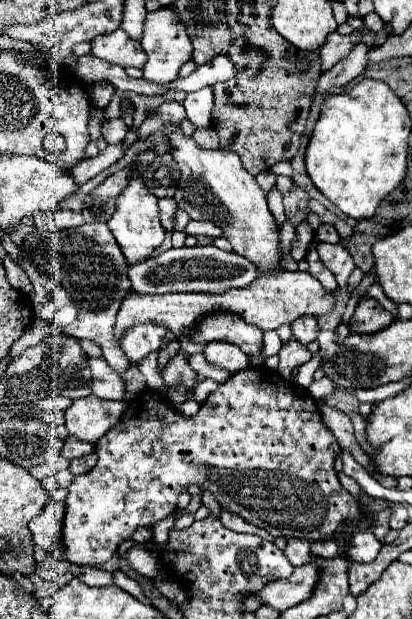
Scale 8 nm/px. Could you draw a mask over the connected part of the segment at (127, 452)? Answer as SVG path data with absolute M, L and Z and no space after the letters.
M250 367L250 369L234 373L226 383L222 383L214 393L208 395L208 399L202 403L200 411L194 417L180 415L174 407L170 407L168 401L164 401L164 397L158 391L144 389L128 403L128 409L122 415L122 419L96 443L94 451L98 455L96 467L84 475L74 477L72 485L68 487L66 517L63 521L62 535L56 541L56 546L63 547L64 543L66 559L70 563L76 563L76 565L102 565L102 563L106 563L116 553L120 543L130 539L138 527L152 527L158 521L172 515L177 509L178 495L184 489L188 489L188 485L192 485L192 483L210 491L216 497L216 501L222 505L222 509L240 515L242 519L246 519L252 525L264 527L274 537L302 537L302 539L310 539L310 541L322 541L322 539L326 539L326 535L330 535L330 531L334 531L334 527L338 527L338 523L342 523L342 519L354 519L354 515L358 515L358 501L352 497L352 505L350 505L350 493L340 485L336 471L334 471L334 457L338 455L340 445L338 445L336 437L332 435L332 431L322 423L314 397L308 391L304 391L302 387L298 387L296 383L282 379L274 371Z

